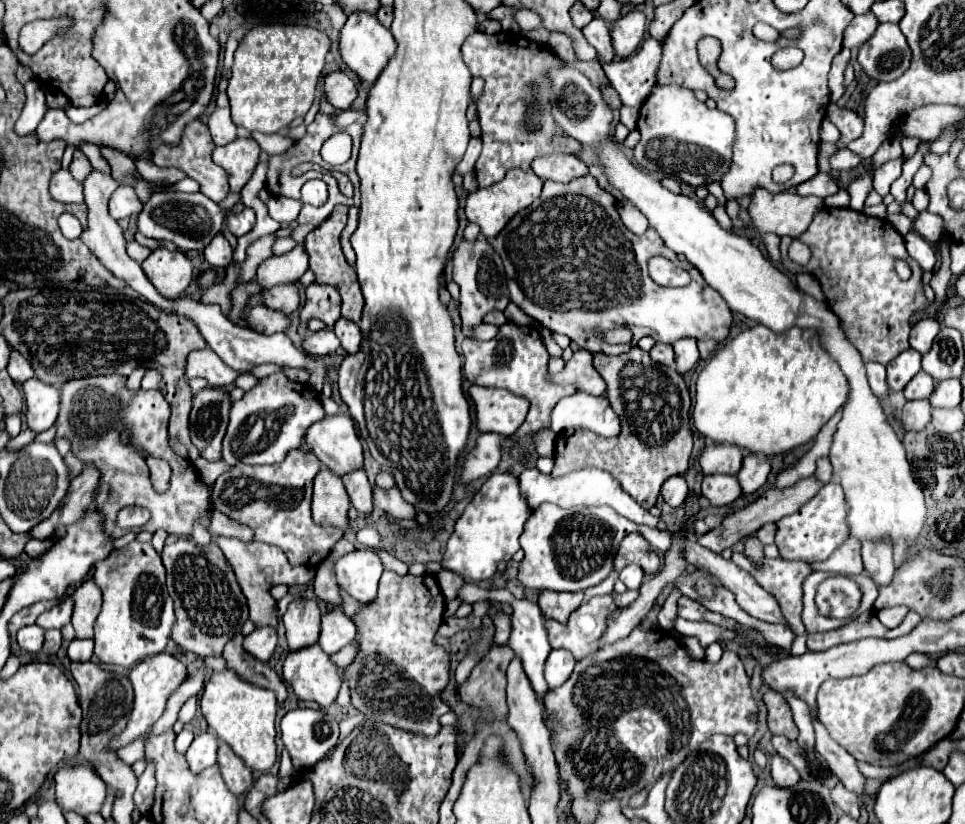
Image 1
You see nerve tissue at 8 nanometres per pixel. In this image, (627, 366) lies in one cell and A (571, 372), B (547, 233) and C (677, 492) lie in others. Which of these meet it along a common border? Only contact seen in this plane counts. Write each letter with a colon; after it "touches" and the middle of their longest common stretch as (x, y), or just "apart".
A: touches (599, 374)
B: touches (614, 354)
C: touches (666, 479)

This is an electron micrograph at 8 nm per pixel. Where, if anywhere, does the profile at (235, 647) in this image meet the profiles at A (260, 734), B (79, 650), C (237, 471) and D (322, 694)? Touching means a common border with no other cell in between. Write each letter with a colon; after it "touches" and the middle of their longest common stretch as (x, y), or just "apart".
A: touches (253, 683)
B: apart
C: apart
D: touches (286, 683)

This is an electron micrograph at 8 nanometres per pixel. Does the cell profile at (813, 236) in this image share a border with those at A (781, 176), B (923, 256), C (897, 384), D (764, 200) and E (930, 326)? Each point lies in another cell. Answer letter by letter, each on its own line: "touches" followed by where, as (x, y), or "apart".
A: apart
B: touches (911, 256)
C: touches (897, 355)
D: touches (811, 220)
E: touches (908, 338)

